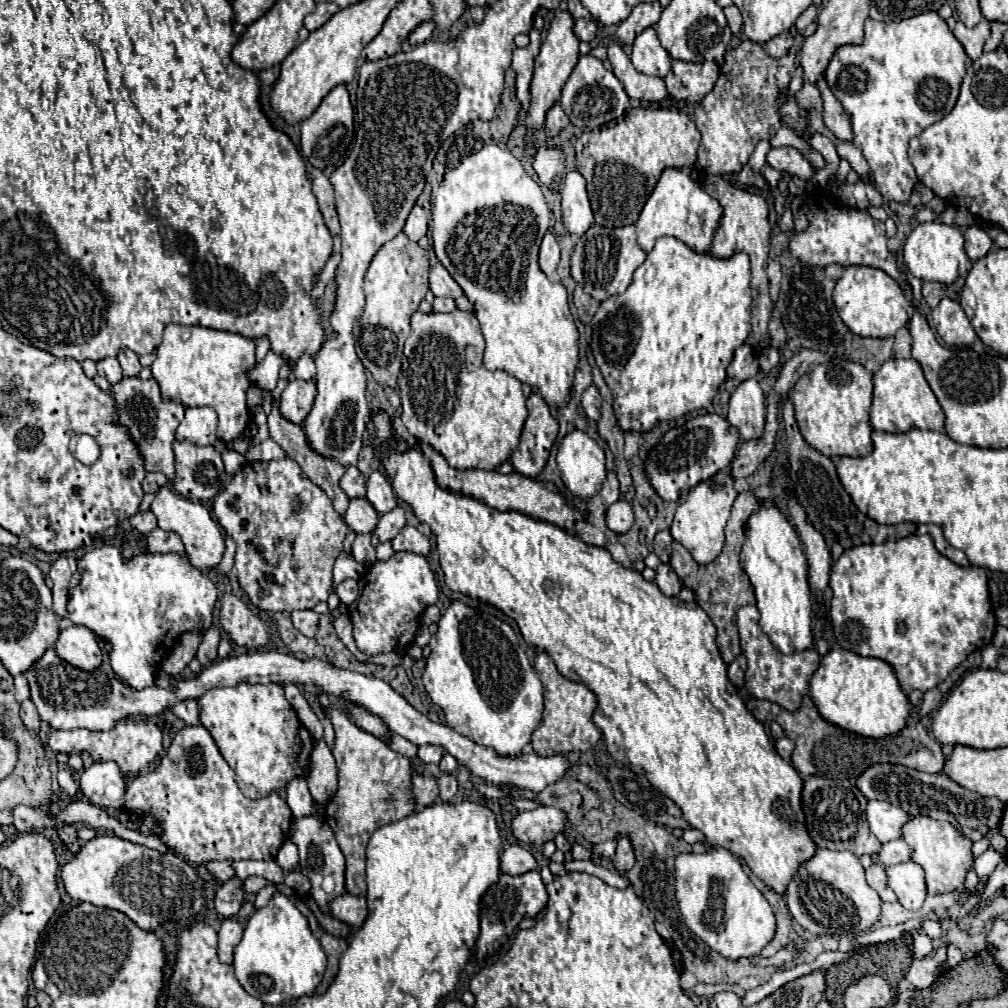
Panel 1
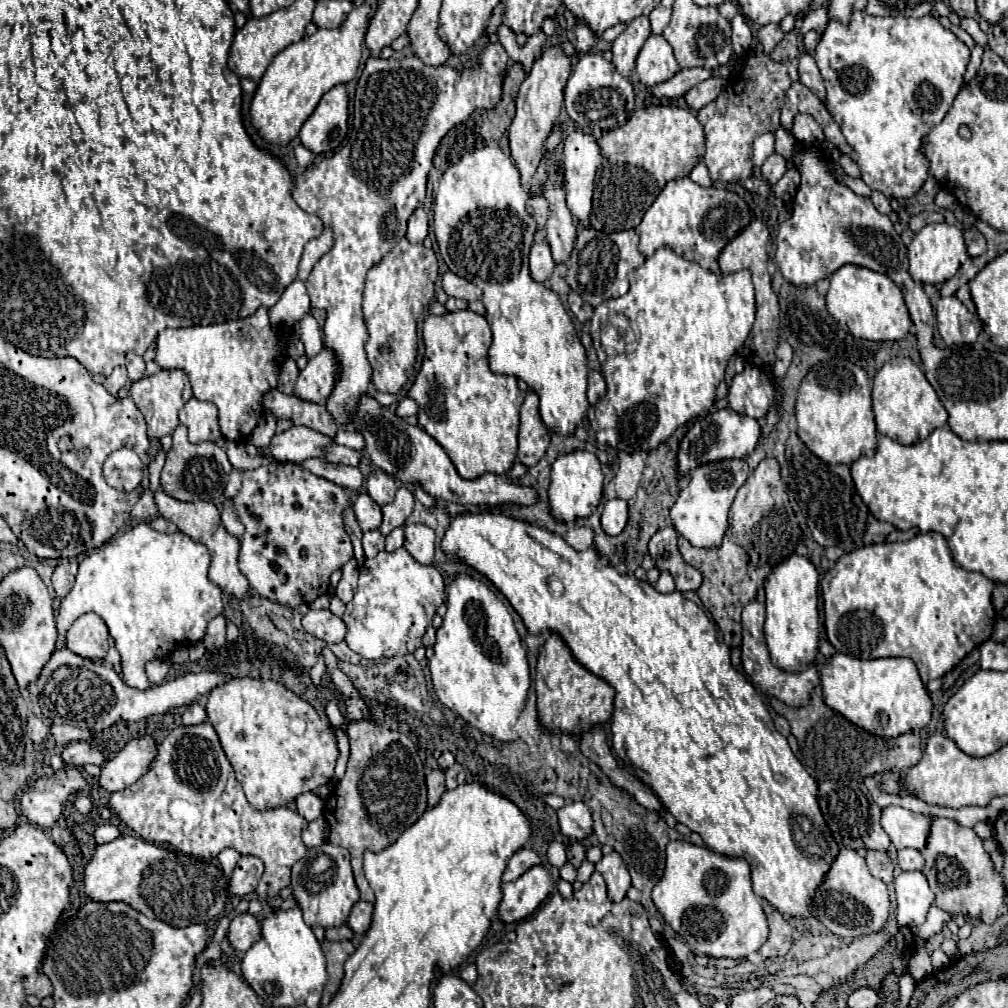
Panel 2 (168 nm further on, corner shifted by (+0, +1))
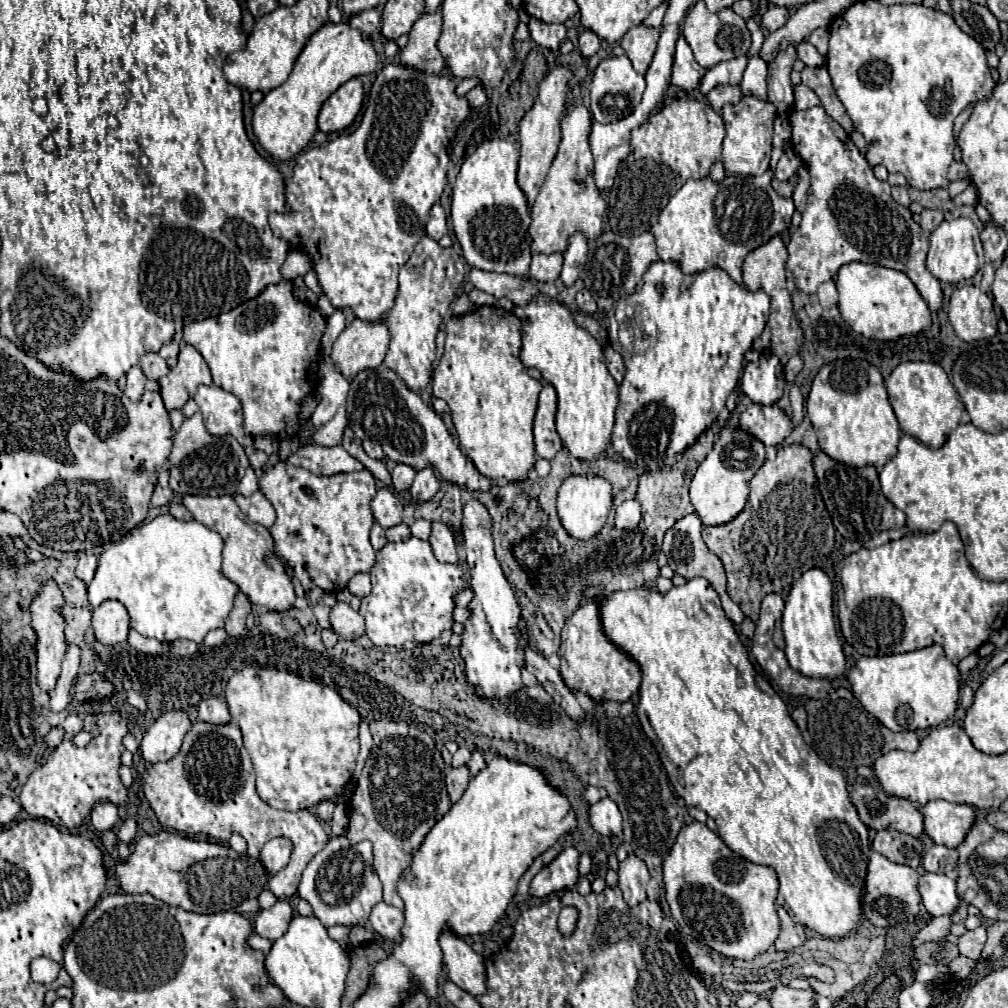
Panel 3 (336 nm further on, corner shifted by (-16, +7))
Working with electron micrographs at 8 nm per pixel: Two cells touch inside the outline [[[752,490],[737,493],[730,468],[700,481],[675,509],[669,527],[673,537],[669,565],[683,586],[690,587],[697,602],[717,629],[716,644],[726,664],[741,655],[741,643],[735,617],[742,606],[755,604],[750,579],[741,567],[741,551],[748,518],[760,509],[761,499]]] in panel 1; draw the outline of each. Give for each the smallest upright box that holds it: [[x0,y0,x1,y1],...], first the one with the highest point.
[[669,468,739,565],[669,490,763,664]]

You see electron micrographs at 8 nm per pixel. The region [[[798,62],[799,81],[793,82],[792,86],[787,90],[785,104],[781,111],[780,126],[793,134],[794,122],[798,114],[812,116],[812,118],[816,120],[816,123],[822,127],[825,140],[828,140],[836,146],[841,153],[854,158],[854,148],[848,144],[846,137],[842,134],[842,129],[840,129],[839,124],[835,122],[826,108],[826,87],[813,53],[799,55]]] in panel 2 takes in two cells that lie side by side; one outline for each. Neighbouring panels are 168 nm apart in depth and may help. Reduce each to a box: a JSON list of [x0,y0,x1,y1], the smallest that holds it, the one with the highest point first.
[[798,53,826,103],[780,81,855,157]]

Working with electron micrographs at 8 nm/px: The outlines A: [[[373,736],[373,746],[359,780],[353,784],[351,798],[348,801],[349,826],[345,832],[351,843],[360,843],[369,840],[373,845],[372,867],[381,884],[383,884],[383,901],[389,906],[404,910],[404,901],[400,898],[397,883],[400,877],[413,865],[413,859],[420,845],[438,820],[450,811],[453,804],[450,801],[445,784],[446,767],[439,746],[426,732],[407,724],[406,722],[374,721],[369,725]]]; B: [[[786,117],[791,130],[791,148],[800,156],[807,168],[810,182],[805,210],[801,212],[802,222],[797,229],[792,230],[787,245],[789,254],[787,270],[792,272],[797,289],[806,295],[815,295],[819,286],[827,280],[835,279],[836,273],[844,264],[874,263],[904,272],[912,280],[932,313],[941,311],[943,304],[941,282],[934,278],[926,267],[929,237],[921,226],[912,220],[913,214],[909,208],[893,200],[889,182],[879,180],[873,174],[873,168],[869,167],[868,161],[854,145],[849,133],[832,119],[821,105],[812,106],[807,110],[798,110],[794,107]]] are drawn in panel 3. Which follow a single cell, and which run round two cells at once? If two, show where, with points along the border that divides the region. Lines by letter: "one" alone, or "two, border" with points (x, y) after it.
A: one
B: one

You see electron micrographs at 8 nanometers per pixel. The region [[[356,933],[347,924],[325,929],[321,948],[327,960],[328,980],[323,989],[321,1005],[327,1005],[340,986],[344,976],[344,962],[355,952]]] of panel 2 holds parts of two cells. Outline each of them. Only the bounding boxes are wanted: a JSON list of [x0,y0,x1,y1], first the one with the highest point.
[[325,923,356,942],[321,940,356,1005]]

